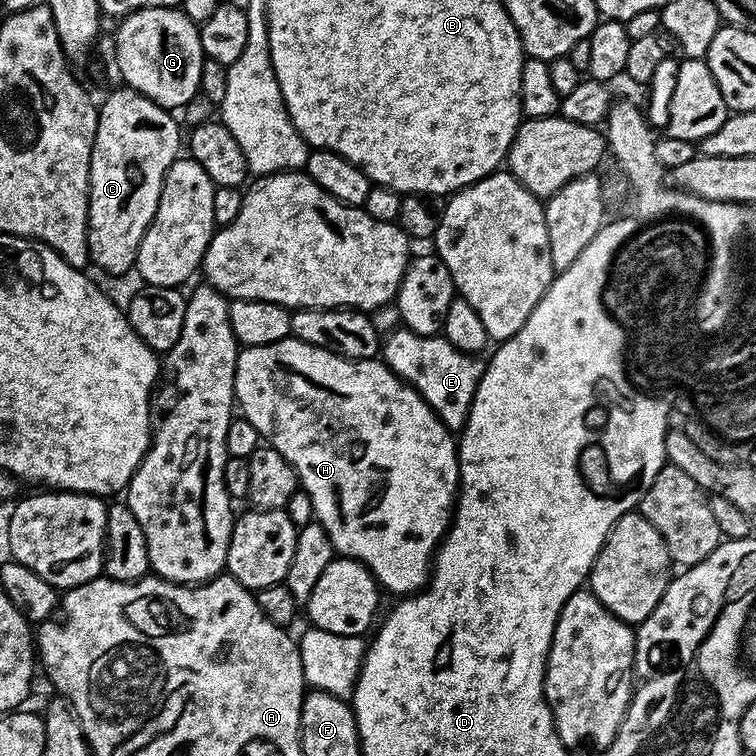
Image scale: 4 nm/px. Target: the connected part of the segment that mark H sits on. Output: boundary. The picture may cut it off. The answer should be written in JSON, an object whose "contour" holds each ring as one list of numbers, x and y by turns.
{"contour":[[289,338,270,342,262,346,241,347,236,353,236,404,242,411,243,419,248,420,259,430,261,437,290,466,294,466,299,487,310,494,310,502,316,511,315,519,326,530,332,542,332,547,341,557,356,560,363,564,376,578,376,583,385,593,397,592,397,597,403,598,415,594,427,585,434,563,436,549,449,530,452,522,454,505,460,486,460,454,453,433,434,414,432,407,421,398,416,388,412,388,405,380,401,380,387,364,379,359,347,360,333,352,310,346,306,342]]}

